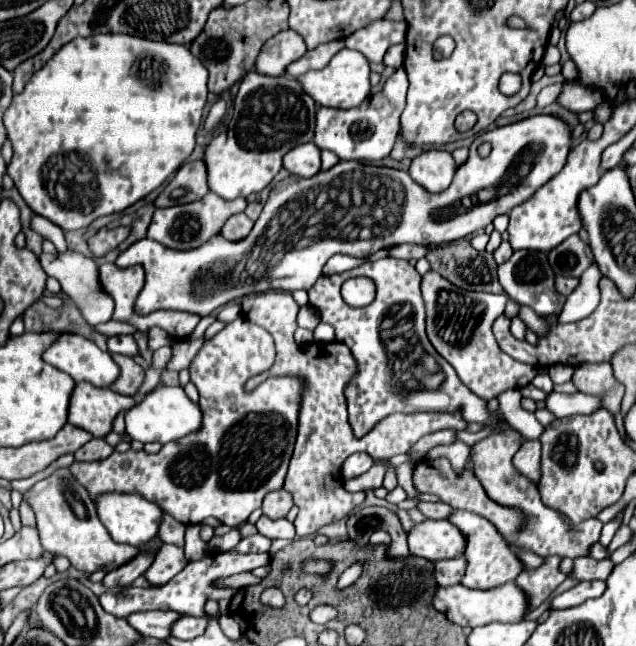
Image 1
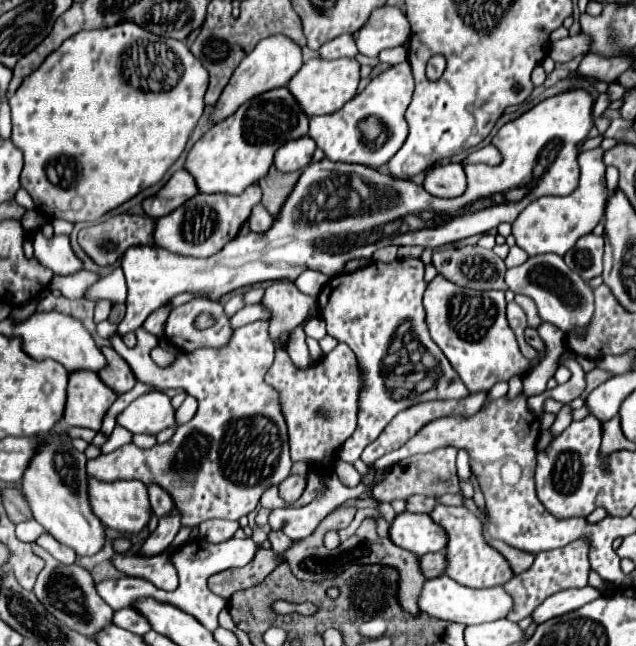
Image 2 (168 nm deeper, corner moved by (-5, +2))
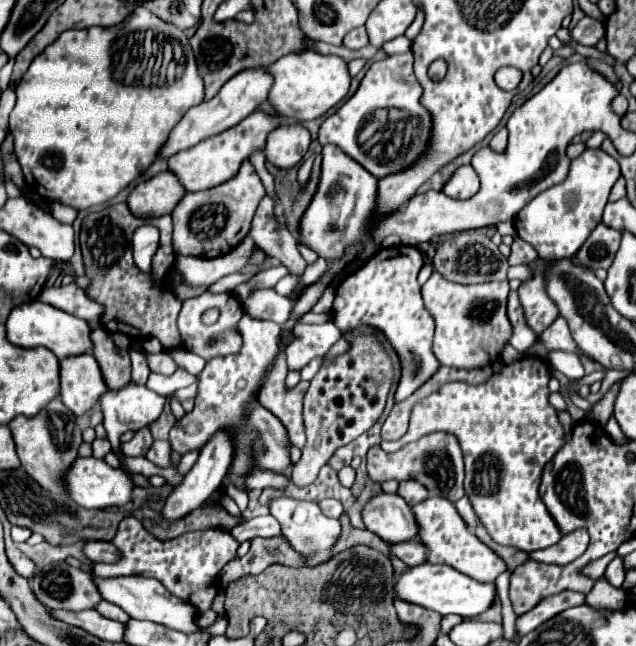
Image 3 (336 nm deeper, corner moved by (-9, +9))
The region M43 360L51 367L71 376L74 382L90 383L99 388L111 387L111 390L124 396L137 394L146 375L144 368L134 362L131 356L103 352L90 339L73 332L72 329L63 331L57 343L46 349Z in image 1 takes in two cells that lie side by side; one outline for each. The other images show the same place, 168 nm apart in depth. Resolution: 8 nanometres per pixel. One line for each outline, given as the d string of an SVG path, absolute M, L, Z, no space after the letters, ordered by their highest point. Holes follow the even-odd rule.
M68 329L62 332L57 343L52 344L43 354L43 360L51 367L68 374L77 383L90 383L99 388L108 388L115 384L120 376L120 365L112 358L113 354L102 351L90 339Z
M114 354L114 361L120 365L120 376L112 384L111 390L124 396L134 396L143 386L146 371L140 364L134 362L131 356Z

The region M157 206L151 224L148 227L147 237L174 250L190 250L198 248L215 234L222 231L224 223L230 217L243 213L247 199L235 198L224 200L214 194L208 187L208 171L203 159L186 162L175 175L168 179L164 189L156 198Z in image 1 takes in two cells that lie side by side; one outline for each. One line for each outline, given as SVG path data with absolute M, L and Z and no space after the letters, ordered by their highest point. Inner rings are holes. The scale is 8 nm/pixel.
M203 159L186 162L175 175L168 179L164 189L156 198L157 208L189 204L209 194L208 171Z
M209 192L204 198L189 204L157 208L153 214L151 224L148 227L147 237L174 250L190 250L198 248L215 234L222 231L224 223L230 217L243 213L247 205L247 199L235 198L235 200L224 200L224 198Z

